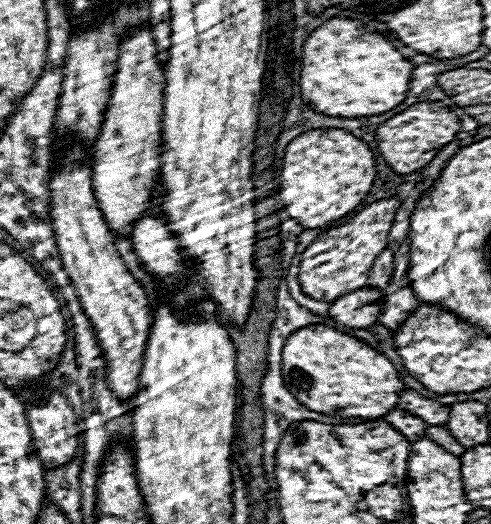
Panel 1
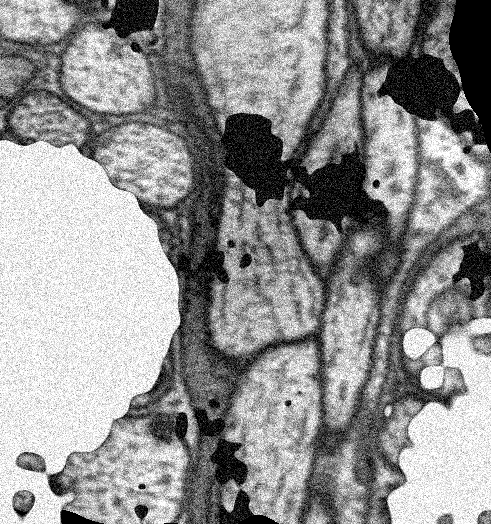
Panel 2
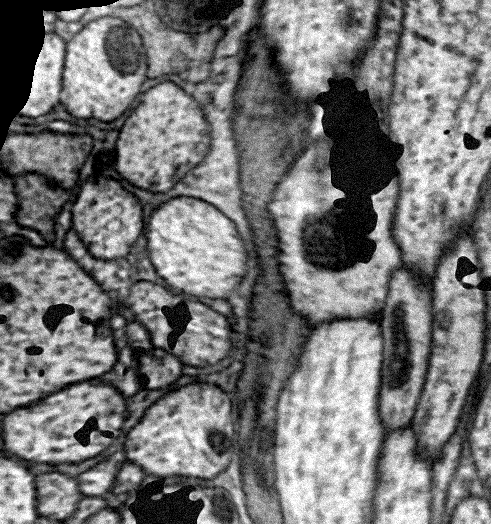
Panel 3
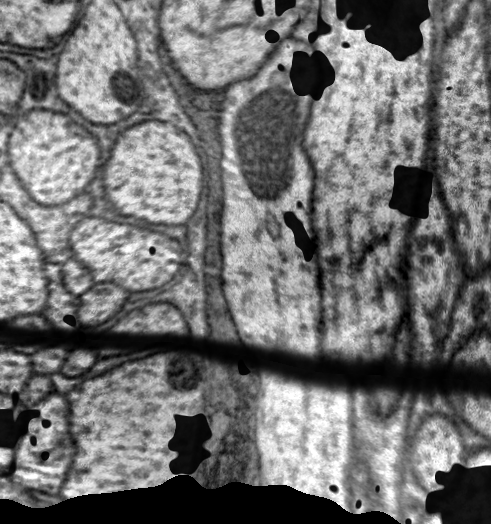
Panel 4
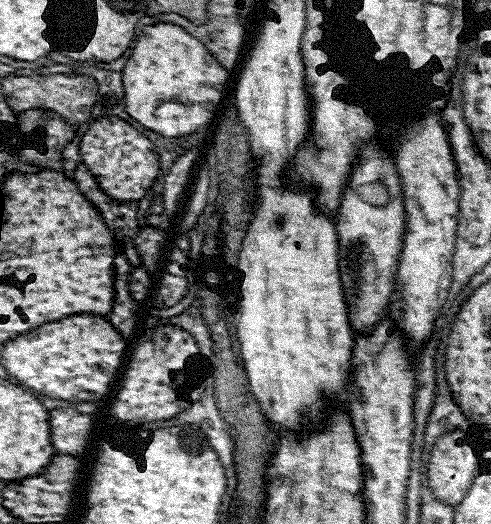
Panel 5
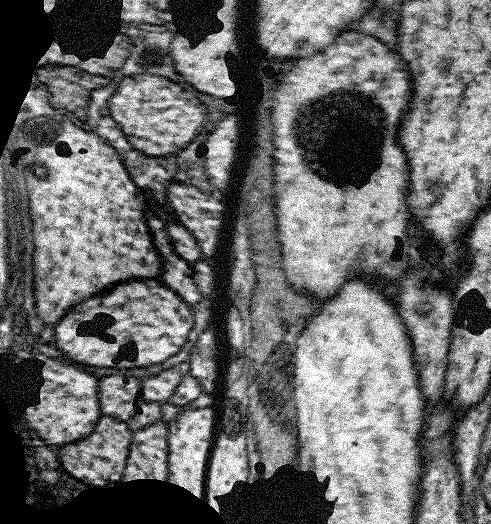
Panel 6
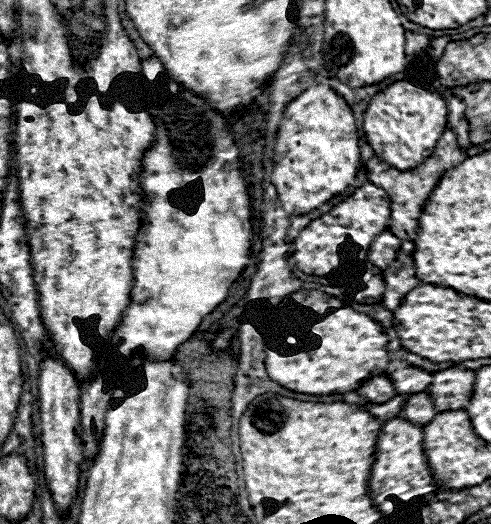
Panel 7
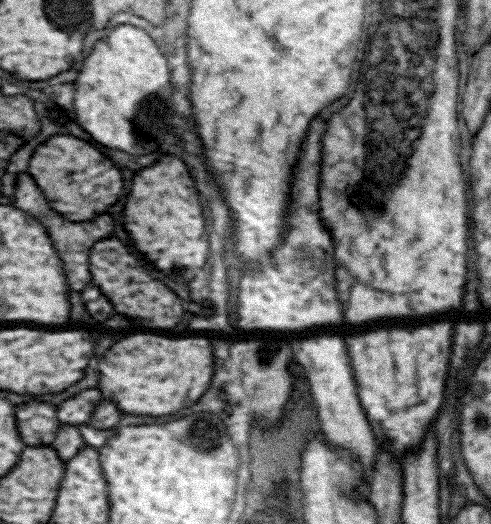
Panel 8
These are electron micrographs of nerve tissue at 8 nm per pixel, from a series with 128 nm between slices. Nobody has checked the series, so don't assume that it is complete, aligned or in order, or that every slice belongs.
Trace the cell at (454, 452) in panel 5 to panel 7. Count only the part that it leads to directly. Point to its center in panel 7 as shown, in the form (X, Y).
(10, 486)

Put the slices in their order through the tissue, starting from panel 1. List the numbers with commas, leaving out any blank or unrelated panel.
1, 2, 5, 3, 6, 4, 7, 8

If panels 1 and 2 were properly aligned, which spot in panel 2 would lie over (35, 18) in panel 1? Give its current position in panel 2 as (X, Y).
(429, 20)

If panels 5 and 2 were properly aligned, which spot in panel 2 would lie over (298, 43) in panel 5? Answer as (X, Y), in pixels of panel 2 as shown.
(312, 31)

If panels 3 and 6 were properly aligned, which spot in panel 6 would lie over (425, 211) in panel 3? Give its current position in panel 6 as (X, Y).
(454, 123)

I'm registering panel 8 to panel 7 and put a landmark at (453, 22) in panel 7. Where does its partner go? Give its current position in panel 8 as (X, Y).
(27, 77)

